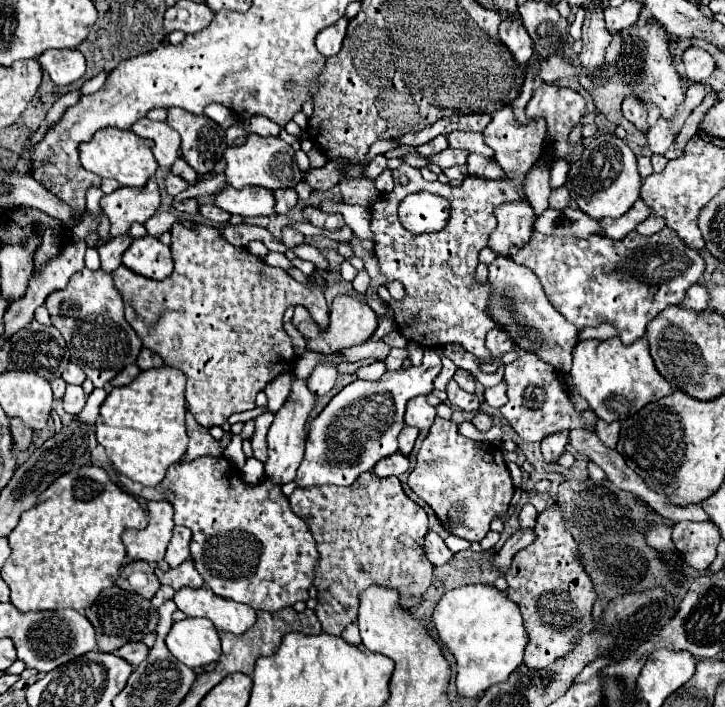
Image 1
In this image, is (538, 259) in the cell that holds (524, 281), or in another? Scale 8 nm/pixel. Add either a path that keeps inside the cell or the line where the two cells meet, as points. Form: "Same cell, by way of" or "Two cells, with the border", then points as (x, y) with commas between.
Two cells, with the border (510, 257), (517, 264), (526, 266), (534, 272), (549, 302), (569, 322), (576, 324), (577, 328), (580, 329)

